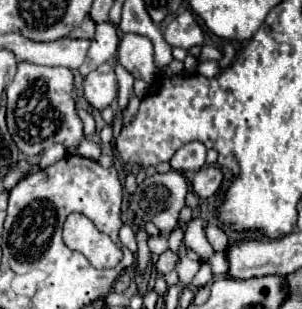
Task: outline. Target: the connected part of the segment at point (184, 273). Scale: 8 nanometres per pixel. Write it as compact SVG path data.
M181 244L181 250L179 250L179 264L177 264L177 272L179 272L179 278L181 278L181 284L189 286L193 276L197 274L199 270L199 262L195 260L187 260L185 258L185 246Z

